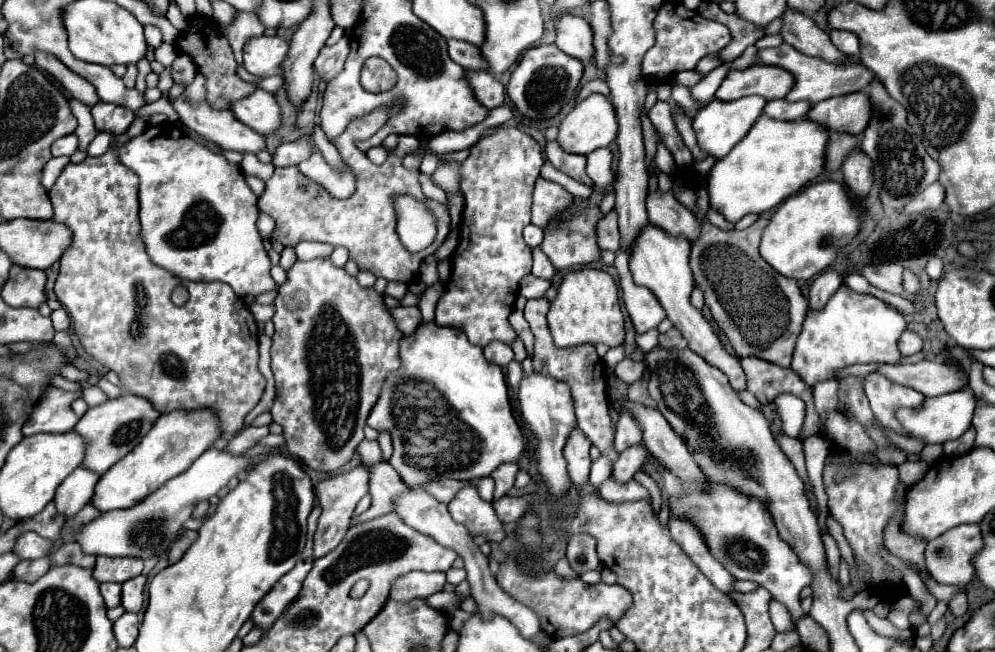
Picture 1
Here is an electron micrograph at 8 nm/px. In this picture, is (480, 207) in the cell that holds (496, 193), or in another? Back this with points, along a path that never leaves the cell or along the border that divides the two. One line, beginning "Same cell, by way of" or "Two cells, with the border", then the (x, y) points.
Same cell, by way of (489, 205)

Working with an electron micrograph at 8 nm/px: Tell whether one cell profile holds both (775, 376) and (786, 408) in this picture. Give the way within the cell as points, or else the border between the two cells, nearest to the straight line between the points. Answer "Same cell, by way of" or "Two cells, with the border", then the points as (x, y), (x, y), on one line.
Two cells, with the border (774, 402), (774, 400), (777, 398), (777, 395), (782, 395), (786, 392), (793, 392), (795, 395), (797, 395), (797, 397), (800, 397), (804, 401)

